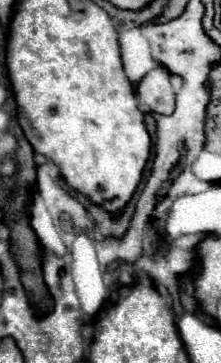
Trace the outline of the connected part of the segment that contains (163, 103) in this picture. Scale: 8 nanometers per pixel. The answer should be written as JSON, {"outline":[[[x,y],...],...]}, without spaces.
{"outline":[[[164,67],[152,69],[136,87],[138,101],[152,113],[170,115],[174,111],[174,89],[170,85],[170,73]]]}

